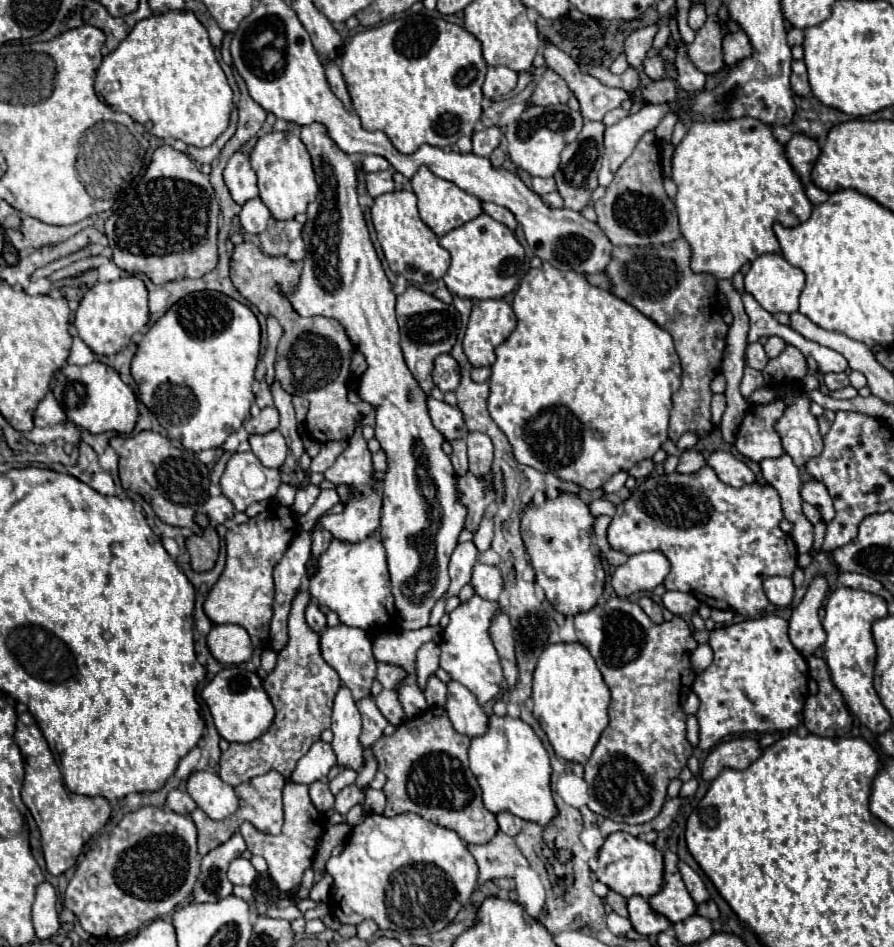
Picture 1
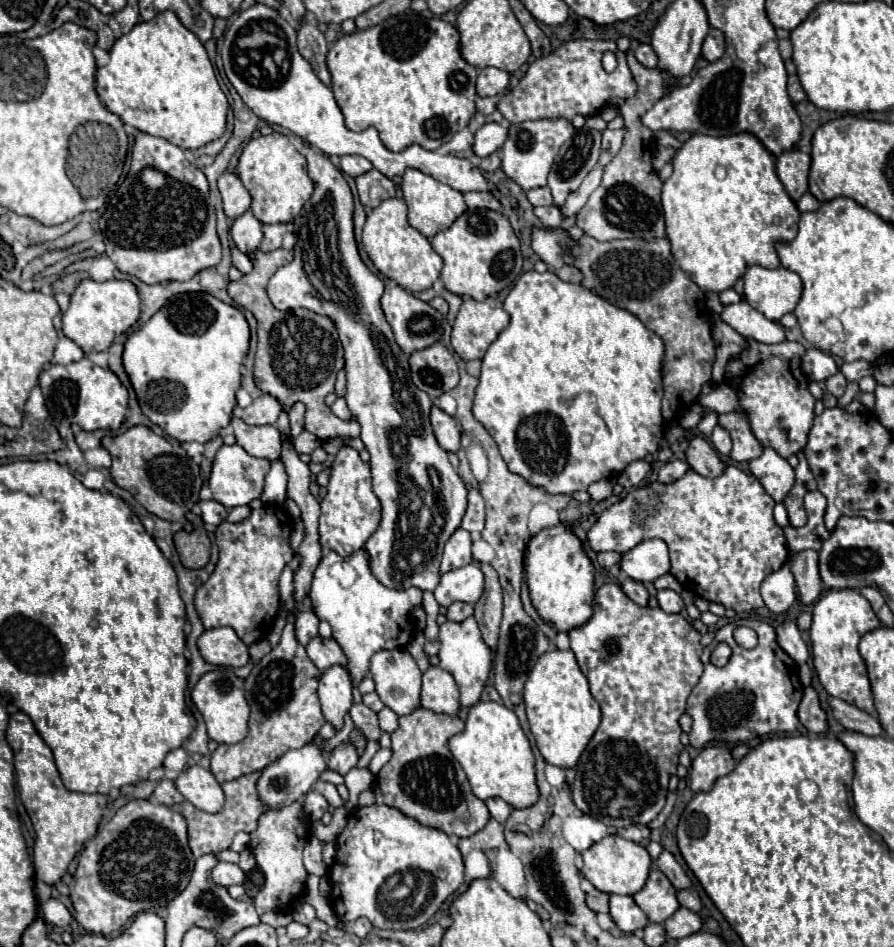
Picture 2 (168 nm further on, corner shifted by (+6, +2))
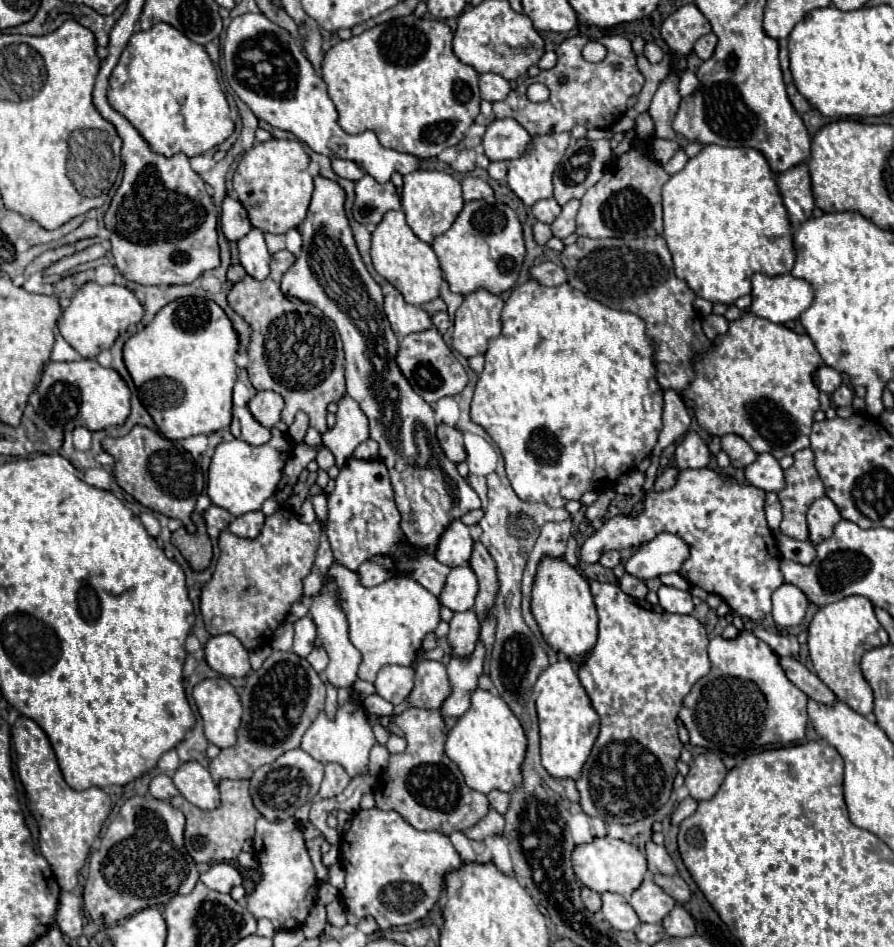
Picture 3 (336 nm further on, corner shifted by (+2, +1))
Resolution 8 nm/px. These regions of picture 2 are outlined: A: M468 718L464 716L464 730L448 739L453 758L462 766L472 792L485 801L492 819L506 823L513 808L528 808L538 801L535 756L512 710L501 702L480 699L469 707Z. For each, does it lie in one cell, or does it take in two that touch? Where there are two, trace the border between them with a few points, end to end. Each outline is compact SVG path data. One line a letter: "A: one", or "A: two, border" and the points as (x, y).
A: two, border (485, 801), (489, 797), (499, 797), (513, 807)

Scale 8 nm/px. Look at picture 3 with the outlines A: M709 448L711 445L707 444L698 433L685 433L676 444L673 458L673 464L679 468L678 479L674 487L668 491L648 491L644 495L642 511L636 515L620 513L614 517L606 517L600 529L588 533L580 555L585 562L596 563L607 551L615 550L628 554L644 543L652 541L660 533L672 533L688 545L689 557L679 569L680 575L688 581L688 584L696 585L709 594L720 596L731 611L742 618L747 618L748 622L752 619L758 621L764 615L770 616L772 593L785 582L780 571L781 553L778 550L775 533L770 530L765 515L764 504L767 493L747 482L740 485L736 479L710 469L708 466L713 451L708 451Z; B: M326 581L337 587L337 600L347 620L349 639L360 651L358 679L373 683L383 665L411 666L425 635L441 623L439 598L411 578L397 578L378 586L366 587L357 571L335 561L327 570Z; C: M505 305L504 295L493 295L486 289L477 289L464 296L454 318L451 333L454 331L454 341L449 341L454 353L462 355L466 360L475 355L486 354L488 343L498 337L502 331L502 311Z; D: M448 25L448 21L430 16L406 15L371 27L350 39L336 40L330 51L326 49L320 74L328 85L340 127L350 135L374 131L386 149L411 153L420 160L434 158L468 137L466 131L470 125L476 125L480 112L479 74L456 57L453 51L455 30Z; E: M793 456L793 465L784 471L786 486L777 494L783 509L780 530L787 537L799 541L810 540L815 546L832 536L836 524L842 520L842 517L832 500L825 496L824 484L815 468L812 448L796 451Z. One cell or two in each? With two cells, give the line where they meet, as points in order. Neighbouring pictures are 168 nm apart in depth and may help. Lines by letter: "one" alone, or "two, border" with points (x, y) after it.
A: two, border (707, 467), (693, 468), (679, 470)
B: one
C: one
D: one
E: two, border (824, 496), (819, 496), (807, 508), (806, 523), (809, 539)

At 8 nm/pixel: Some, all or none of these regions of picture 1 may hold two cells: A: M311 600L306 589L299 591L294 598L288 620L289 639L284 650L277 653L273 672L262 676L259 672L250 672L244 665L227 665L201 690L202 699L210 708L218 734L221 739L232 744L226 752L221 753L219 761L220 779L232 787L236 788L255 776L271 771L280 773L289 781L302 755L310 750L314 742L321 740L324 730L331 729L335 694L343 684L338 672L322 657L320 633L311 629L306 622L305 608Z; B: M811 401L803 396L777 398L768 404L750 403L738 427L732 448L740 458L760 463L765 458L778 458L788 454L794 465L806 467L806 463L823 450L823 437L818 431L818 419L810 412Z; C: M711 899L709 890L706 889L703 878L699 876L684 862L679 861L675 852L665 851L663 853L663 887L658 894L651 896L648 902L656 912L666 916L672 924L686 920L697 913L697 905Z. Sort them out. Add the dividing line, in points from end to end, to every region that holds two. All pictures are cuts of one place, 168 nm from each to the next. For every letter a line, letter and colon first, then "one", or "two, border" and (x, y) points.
A: two, border (263, 676), (262, 685), (274, 708), (273, 720), (266, 731), (255, 739), (232, 744)
B: two, border (782, 399), (786, 407), (775, 423), (775, 429), (785, 452)
C: two, border (679, 861), (677, 863), (678, 873), (681, 876), (682, 883), (690, 897), (697, 904)

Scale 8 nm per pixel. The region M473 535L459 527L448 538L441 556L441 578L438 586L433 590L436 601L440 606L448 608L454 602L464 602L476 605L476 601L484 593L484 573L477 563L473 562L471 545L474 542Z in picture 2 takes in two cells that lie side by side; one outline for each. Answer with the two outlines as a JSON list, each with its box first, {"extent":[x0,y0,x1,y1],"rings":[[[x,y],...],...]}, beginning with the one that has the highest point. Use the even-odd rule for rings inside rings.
[{"extent":[440,527,473,573],"rings":[[[459,527],[448,538],[441,556],[440,572],[446,573],[456,568],[463,568],[473,563],[471,545],[473,535]]]},{"extent":[433,563,484,608],"rings":[[[477,563],[441,573],[440,583],[433,590],[440,606],[448,608],[454,602],[476,605],[484,593],[484,573]]]}]

